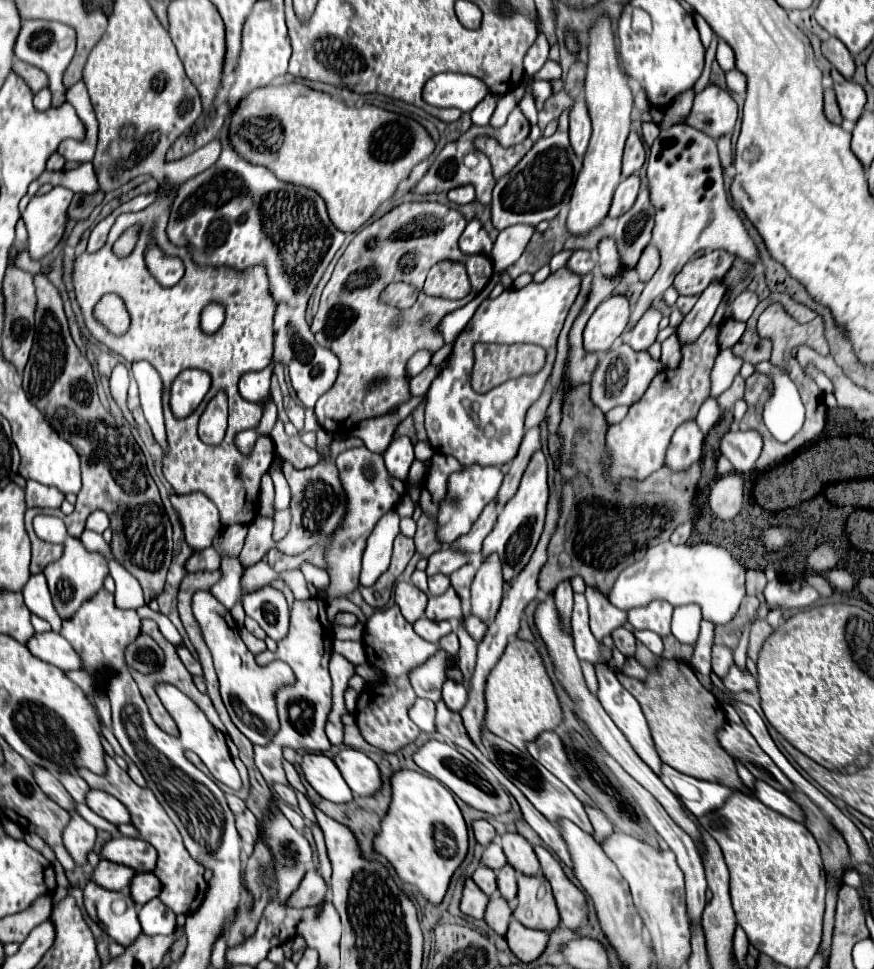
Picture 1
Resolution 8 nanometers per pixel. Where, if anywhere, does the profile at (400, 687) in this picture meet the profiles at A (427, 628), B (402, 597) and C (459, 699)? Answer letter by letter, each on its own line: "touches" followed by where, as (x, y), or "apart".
A: touches (421, 636)
B: touches (401, 612)
C: apart

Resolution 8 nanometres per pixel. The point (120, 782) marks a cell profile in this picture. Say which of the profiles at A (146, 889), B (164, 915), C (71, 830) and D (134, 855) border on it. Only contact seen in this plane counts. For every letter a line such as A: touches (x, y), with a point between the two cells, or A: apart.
A: touches (158, 882)
B: touches (166, 905)
C: apart
D: touches (154, 850)

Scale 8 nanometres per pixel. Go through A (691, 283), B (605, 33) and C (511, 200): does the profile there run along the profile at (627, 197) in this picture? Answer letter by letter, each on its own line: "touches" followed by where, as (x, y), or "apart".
A: apart
B: touches (612, 198)
C: apart

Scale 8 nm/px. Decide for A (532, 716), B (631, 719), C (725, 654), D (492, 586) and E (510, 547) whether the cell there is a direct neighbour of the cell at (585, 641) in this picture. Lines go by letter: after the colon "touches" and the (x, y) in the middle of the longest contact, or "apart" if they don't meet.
A: apart
B: touches (601, 661)
C: apart
D: apart
E: apart

